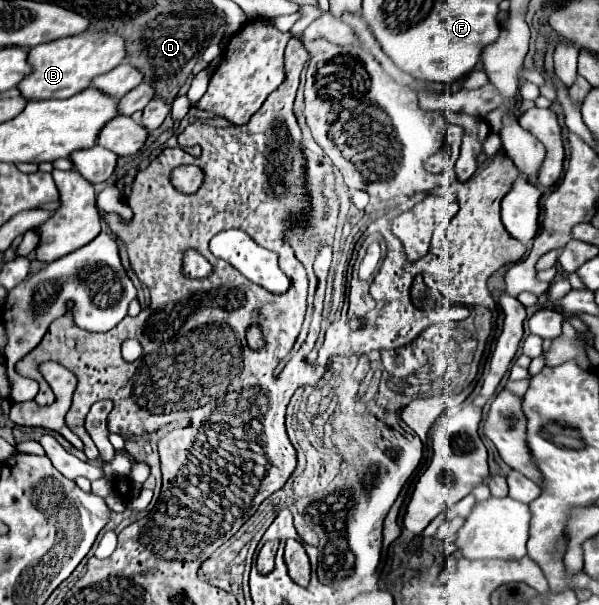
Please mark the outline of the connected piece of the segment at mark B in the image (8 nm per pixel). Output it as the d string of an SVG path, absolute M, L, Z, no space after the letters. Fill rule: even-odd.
M94 32L90 36L78 34L60 40L52 40L40 46L34 46L28 52L28 62L32 64L32 74L26 76L18 88L30 100L46 98L70 98L86 88L100 74L110 72L126 58L126 40L110 32Z

